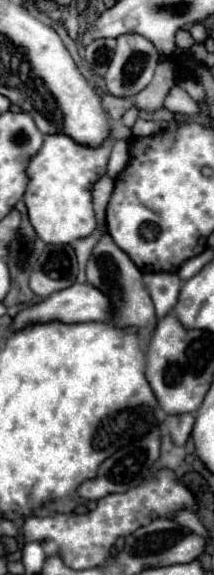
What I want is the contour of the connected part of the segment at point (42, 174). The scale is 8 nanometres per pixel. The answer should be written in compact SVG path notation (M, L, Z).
M121 126L111 130L111 138L97 146L87 148L79 146L65 134L45 136L41 150L31 158L27 174L31 182L25 190L25 204L29 210L29 220L37 236L47 244L71 244L75 240L87 238L97 228L91 188L101 178L101 172L107 172L107 160L115 140L129 136L131 130Z

